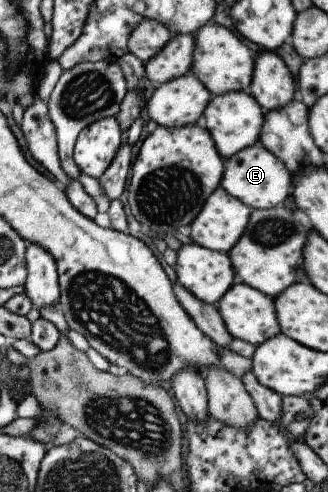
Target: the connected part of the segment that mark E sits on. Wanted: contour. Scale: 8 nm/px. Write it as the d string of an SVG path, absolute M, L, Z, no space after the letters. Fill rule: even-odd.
M258 140L254 145L247 146L226 160L221 185L232 196L244 201L252 209L271 209L290 194L291 175L284 163Z

